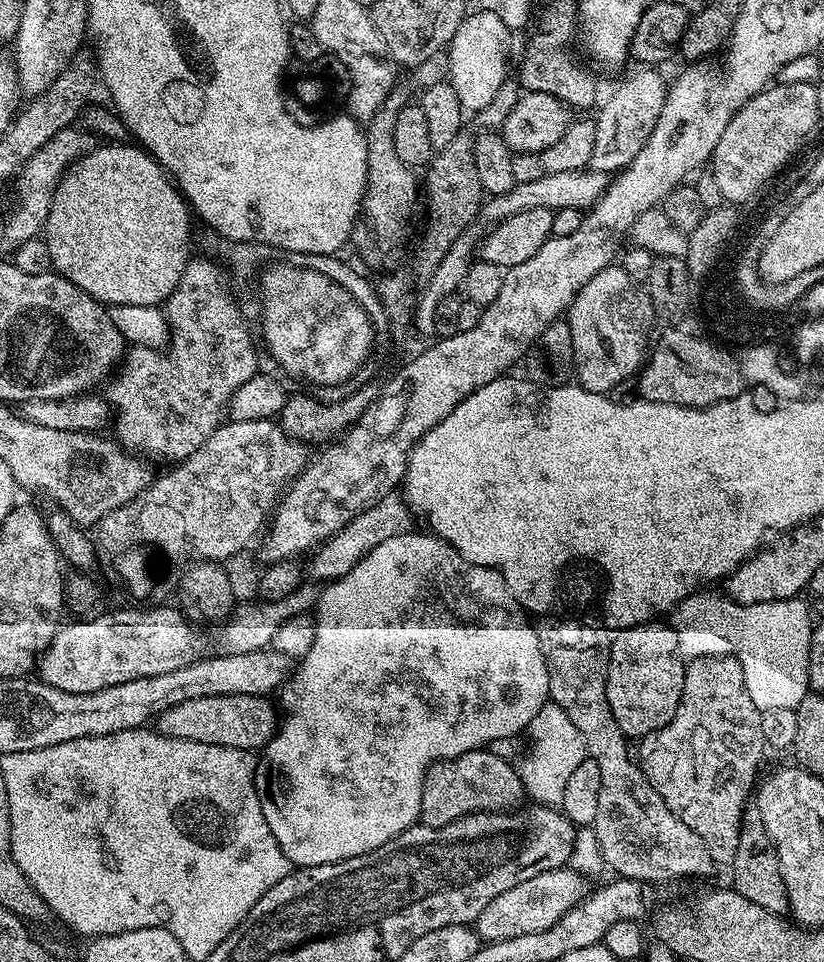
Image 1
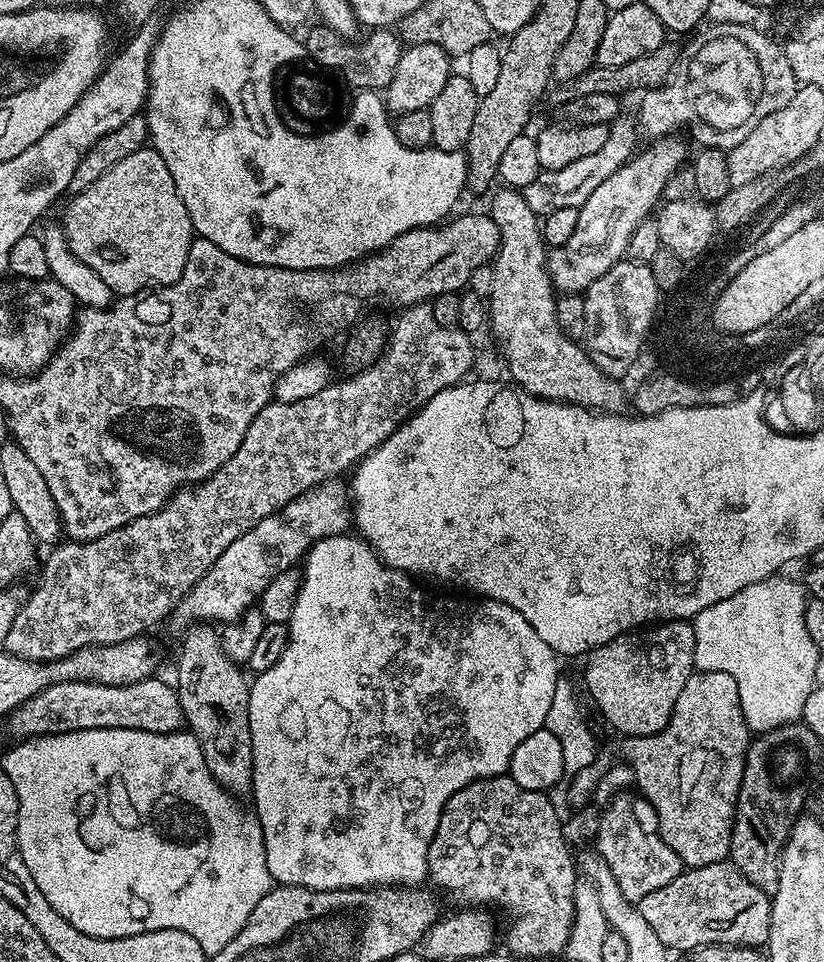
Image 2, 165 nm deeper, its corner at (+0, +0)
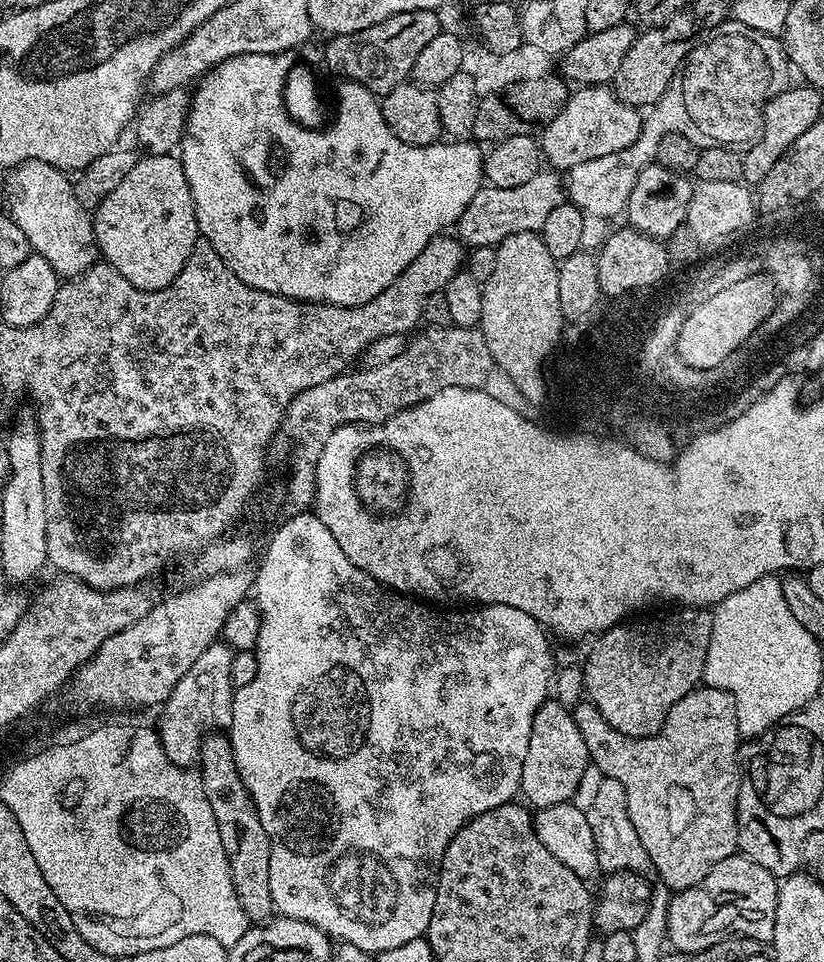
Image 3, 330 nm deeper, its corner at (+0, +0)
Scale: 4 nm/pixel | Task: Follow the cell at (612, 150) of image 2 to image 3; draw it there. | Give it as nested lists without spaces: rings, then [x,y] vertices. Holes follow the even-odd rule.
[[[542,170],[534,174],[530,182],[513,188],[484,186],[478,194],[474,194],[470,206],[466,206],[456,221],[454,232],[469,249],[497,246],[508,235],[522,231],[539,233],[542,222],[546,222],[546,217],[553,212],[554,206],[565,203],[565,200],[566,184],[561,173],[556,170]]]

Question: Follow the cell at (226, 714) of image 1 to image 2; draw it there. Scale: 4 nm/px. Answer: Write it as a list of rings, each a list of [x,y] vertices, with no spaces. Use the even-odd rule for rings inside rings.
[[[149,678],[129,684],[95,684],[75,680],[50,686],[8,713],[6,723],[12,738],[39,738],[78,730],[146,730],[150,734],[170,734],[185,727],[184,711],[171,683]]]

